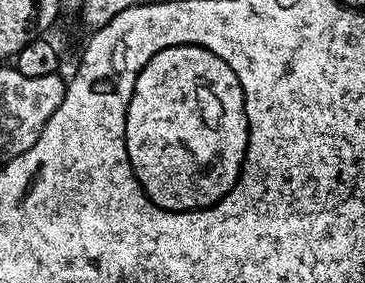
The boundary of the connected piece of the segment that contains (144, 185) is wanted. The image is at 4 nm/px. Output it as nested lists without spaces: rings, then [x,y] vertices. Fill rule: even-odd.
[[[171,45],[169,48],[157,52],[157,56],[153,56],[149,60],[149,64],[145,64],[145,68],[141,68],[141,72],[137,76],[135,91],[127,105],[127,115],[125,116],[125,148],[129,152],[129,164],[133,168],[133,172],[141,184],[141,188],[149,196],[149,200],[153,200],[153,204],[166,210],[203,210],[206,206],[213,206],[216,202],[221,201],[234,188],[245,160],[248,129],[243,89],[233,68],[229,68],[229,64],[225,64],[225,60],[221,60],[221,56],[200,46]]]

